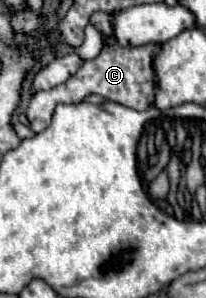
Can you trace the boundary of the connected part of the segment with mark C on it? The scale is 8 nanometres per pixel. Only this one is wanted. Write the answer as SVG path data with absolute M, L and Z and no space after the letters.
M109 42L95 60L87 60L81 66L81 70L77 70L77 74L73 78L69 78L65 84L55 86L47 92L37 92L31 98L27 112L25 112L27 120L29 120L29 128L33 132L43 132L49 126L53 108L57 104L77 104L89 94L99 94L107 100L119 102L119 104L135 108L135 110L147 110L155 100L155 94L153 94L155 74L153 74L151 60L153 60L153 54L157 48L159 48L159 44L149 44L149 46L139 46L139 48L121 48L113 42Z

